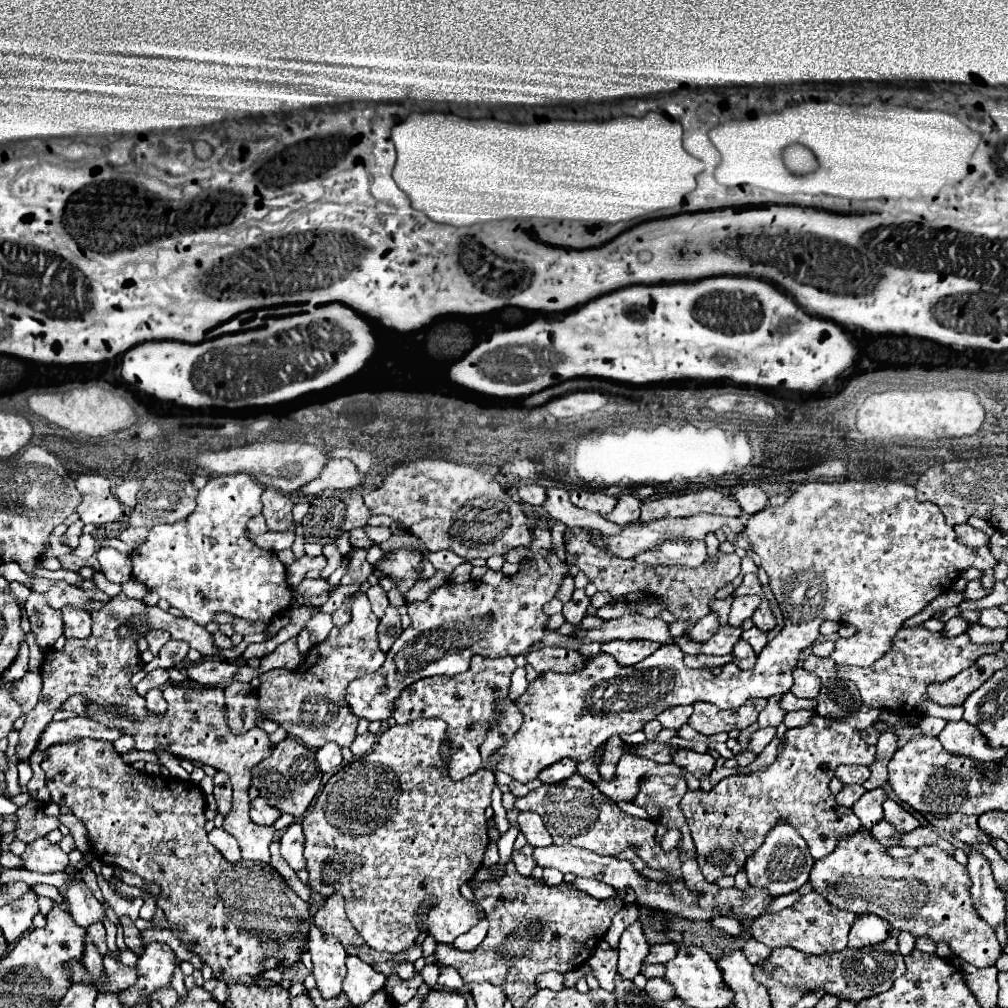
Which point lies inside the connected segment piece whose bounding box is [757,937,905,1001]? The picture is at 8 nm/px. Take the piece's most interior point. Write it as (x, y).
(855, 974)

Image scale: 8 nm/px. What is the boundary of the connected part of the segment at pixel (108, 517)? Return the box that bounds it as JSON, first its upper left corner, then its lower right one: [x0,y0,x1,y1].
[75,475,123,525]

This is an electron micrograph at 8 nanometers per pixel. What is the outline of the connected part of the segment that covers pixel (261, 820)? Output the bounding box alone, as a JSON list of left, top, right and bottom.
[251,797,281,825]

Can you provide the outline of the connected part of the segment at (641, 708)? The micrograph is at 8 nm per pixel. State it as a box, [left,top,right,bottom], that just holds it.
[495,478,997,783]

